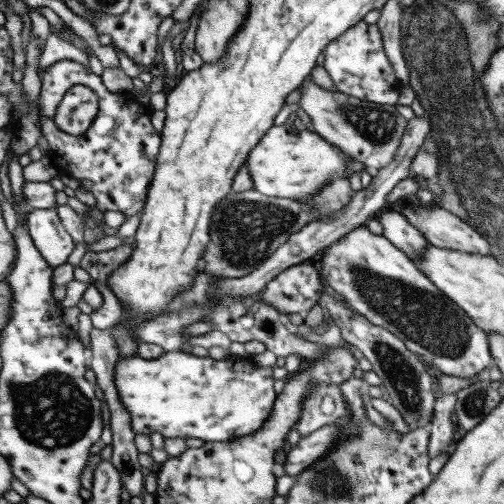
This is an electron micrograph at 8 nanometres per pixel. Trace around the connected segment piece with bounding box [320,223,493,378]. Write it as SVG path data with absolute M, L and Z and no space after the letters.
M367 223L340 236L322 258L324 285L358 315L404 341L406 348L434 364L437 376L474 378L493 365L488 335L396 246L372 233Z

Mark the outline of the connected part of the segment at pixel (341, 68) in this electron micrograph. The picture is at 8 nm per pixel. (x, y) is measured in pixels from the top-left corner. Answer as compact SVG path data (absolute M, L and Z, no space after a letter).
M360 21L338 38L328 43L321 57L324 70L330 75L337 90L363 101L381 105L396 105L401 84L392 63L384 52L384 41L378 26Z

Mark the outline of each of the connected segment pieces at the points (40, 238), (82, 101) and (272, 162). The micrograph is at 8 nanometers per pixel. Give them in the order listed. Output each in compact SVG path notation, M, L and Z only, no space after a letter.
M31 209L27 218L27 230L39 254L52 268L67 263L74 252L75 243L64 229L56 209Z
M77 86L67 91L58 103L53 115L55 126L73 136L87 132L93 119L96 118L101 103L93 89Z
M274 125L250 152L247 166L254 190L266 197L298 200L317 194L333 178L346 178L345 159L353 160L325 142L309 126L300 125L296 132L291 132L284 126Z

